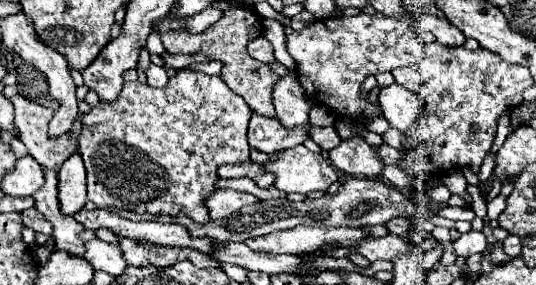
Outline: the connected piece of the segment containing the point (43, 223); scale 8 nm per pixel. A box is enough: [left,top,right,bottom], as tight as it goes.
[22,217,52,235]

